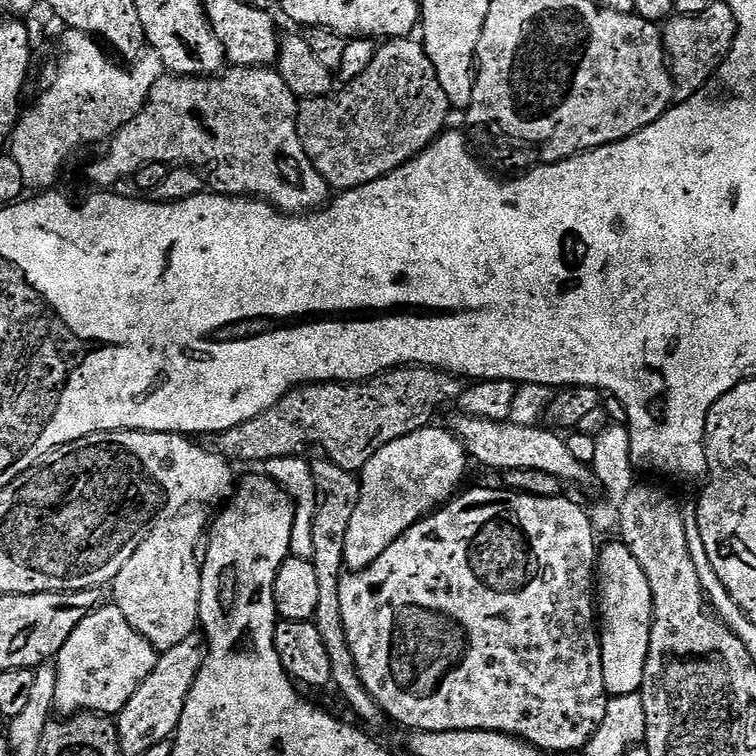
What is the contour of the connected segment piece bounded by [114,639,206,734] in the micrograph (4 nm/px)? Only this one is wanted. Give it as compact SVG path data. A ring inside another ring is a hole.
M195 639L184 640L178 646L174 646L170 650L159 653L159 660L153 668L153 672L149 676L138 684L137 689L134 690L134 694L124 706L119 709L115 714L114 728L117 733L123 734L123 732L168 732L167 734L175 733L177 722L179 722L182 714L182 706L185 699L188 697L188 691L190 686L194 682L196 676L201 675L203 665L206 660L205 653L196 645Z

